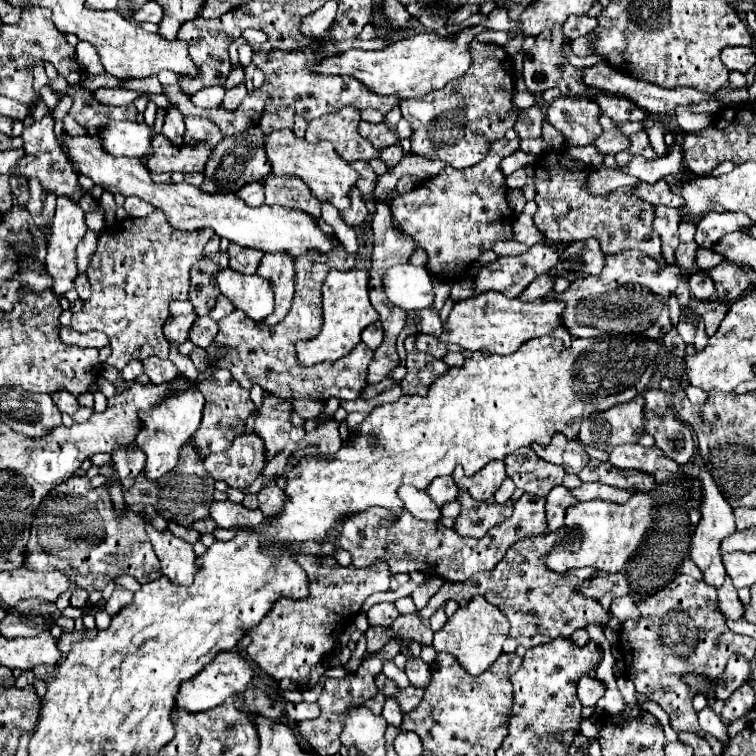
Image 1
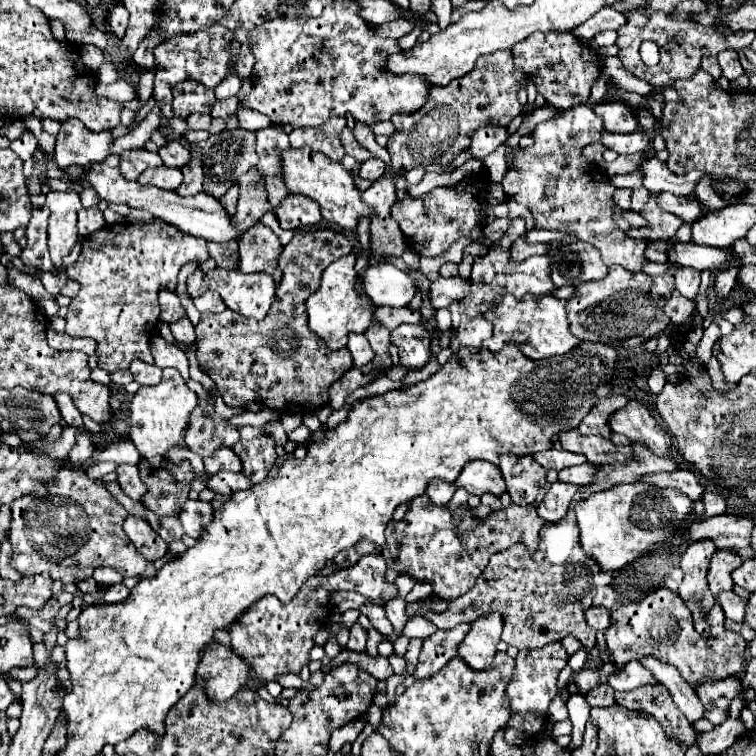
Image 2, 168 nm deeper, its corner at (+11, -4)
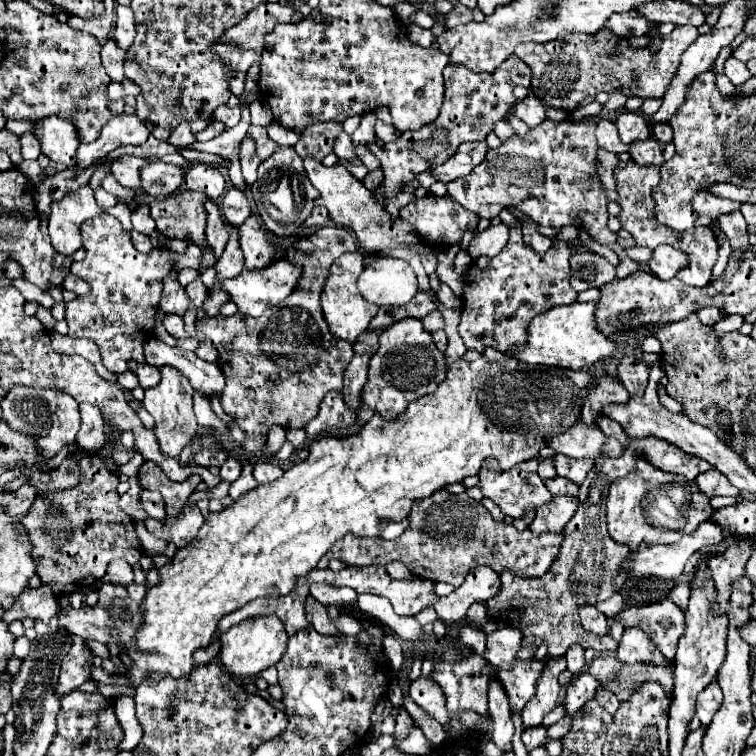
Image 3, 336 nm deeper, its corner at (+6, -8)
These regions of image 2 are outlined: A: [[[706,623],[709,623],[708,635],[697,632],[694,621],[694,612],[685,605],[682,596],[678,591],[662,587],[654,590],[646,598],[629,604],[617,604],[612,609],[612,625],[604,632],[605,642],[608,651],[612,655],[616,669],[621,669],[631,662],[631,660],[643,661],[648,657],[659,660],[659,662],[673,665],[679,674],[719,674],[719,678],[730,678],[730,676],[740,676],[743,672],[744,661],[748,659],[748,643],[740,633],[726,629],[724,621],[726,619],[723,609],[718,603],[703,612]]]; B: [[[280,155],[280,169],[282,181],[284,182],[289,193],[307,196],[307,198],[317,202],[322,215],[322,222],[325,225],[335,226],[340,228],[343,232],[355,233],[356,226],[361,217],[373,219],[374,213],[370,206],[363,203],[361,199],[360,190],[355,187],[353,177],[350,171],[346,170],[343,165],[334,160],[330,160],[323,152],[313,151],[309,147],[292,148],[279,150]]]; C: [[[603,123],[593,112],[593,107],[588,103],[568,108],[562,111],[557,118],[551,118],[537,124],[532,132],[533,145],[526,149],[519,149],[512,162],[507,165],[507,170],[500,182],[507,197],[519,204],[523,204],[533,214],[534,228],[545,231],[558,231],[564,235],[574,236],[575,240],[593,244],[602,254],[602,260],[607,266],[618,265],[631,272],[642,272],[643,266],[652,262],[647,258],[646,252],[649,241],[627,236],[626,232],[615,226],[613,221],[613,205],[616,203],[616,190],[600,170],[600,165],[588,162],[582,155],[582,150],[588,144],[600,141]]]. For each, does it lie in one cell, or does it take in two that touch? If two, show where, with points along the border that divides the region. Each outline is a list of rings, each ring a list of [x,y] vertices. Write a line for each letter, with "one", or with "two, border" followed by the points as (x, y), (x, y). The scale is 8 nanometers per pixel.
A: one
B: one
C: one

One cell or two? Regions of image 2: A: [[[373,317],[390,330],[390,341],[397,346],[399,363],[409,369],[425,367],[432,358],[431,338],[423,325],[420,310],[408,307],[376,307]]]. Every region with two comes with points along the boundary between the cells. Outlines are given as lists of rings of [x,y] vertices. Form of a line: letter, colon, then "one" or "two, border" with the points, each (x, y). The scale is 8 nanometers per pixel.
A: two, border (420, 325), (407, 322), (400, 324), (390, 331)

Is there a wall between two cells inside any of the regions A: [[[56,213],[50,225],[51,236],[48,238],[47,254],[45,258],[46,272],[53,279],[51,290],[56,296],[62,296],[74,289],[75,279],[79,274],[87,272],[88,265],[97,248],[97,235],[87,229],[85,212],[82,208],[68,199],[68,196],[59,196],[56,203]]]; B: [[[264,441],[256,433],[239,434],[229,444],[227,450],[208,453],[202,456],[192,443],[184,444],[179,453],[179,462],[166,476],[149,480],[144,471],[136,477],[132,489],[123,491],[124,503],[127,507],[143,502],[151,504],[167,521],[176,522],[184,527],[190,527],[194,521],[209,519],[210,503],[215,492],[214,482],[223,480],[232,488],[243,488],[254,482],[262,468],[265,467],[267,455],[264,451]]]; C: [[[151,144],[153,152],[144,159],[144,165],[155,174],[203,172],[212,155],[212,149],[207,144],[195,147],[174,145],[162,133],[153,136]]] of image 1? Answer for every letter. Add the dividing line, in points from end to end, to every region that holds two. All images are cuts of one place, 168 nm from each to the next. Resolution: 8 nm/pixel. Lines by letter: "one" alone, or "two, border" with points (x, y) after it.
A: two, border (87, 229), (76, 246), (75, 265), (79, 273)
B: two, border (204, 456), (202, 459), (203, 466), (214, 481)
C: one

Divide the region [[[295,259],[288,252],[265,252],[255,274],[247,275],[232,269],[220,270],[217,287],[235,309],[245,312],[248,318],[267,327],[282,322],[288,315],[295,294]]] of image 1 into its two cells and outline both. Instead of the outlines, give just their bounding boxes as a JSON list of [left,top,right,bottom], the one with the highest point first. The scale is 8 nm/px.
[[255,252,295,327],[217,267,275,323]]

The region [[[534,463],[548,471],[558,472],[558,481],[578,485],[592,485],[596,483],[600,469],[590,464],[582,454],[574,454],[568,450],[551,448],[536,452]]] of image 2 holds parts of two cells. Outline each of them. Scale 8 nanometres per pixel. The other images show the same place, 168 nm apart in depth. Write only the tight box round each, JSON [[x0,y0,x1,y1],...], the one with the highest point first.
[[533,448,587,472],[558,462,600,486]]

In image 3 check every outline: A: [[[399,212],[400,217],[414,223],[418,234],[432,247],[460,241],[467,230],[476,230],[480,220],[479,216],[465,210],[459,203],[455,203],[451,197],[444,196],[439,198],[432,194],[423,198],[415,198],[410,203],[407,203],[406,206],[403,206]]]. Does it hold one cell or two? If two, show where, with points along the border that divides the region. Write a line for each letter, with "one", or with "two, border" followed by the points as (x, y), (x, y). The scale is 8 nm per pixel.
A: one

